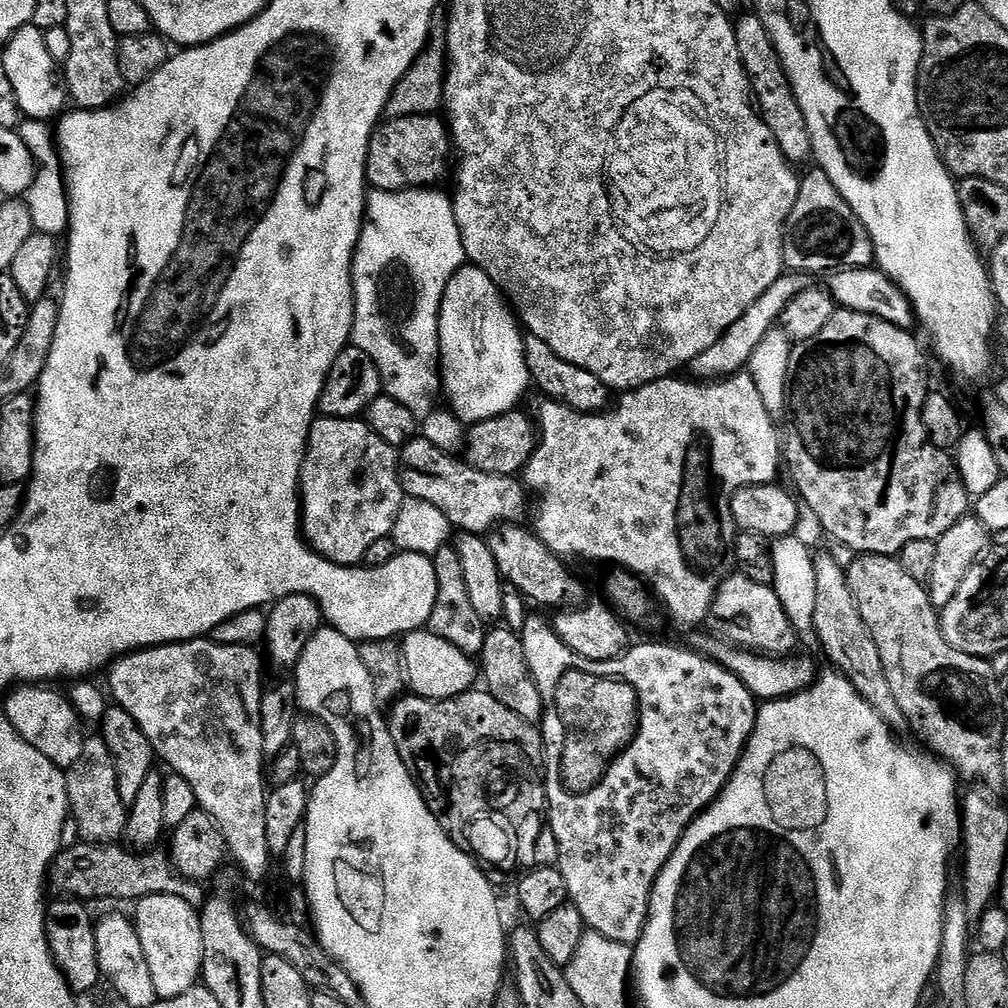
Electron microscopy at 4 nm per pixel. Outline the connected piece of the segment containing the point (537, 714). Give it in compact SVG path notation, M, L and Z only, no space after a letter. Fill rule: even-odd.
M507 626L489 627L485 631L484 645L478 657L478 672L482 677L483 687L491 696L498 698L498 702L502 702L506 710L514 710L518 718L531 724L541 723L546 702L526 662L526 650L521 633L512 632Z

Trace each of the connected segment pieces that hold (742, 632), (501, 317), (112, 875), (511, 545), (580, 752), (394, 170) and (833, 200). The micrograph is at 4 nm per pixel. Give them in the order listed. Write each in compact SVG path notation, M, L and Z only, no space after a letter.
M730 574L716 591L710 616L720 623L719 635L737 648L747 648L749 652L777 658L787 658L797 651L797 632L771 584L750 582L750 578Z
M465 266L456 271L446 286L440 307L440 379L443 395L448 395L452 403L449 404L451 411L465 425L471 426L505 415L519 405L516 403L530 388L524 338L517 313L510 307L499 286L485 272L475 266Z
M76 842L73 848L65 847L57 854L50 869L50 884L64 898L93 902L92 900L129 900L135 902L154 894L170 894L190 902L193 906L205 903L206 892L194 880L187 880L172 865L171 855L161 850L133 850L119 848L119 843L86 844Z
M519 523L502 524L487 537L494 562L502 574L505 585L516 588L533 605L545 604L551 610L571 610L579 608L589 599L588 588L571 572L569 565L555 556L535 531L528 532Z
M579 667L560 672L560 680L556 680L557 688L552 688L555 694L554 707L562 720L564 735L562 766L563 784L568 792L576 795L586 793L600 784L601 778L608 772L610 764L625 750L629 741L636 735L636 725L639 724L639 704L636 691L628 683L615 677L585 674Z
M439 115L385 119L370 138L368 184L378 192L404 192L407 188L432 188L439 185L436 183L447 172L449 175L450 157L453 152L448 125Z
M819 166L813 172L803 173L798 190L798 198L794 202L794 210L790 210L788 221L784 223L784 267L796 274L813 274L812 272L831 273L842 268L871 268L876 259L876 251L872 245L870 234L864 223L850 210L850 206L838 194L834 182Z

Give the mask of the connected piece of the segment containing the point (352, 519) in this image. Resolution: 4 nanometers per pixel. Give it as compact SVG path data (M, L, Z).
M333 416L313 419L308 451L304 453L304 465L300 471L300 510L302 535L319 556L325 556L335 564L359 565L373 542L391 536L398 510L405 499L400 485L397 449L382 442L367 422L360 418L339 420Z

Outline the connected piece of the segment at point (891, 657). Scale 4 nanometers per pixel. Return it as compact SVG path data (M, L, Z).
M867 554L857 555L855 559L846 568L849 588L861 611L862 621L878 646L882 669L885 670L899 709L905 714L907 727L911 730L913 728L925 744L921 745L945 761L961 781L972 780L968 782L993 790L999 789L999 784L1006 776L1006 769L1002 766L1002 754L1006 750L1004 704L1000 701L1001 681L992 668L991 659L962 654L962 650L954 650L954 646L946 642L940 625L940 612L928 597L927 587L921 581L910 578L899 559Z

